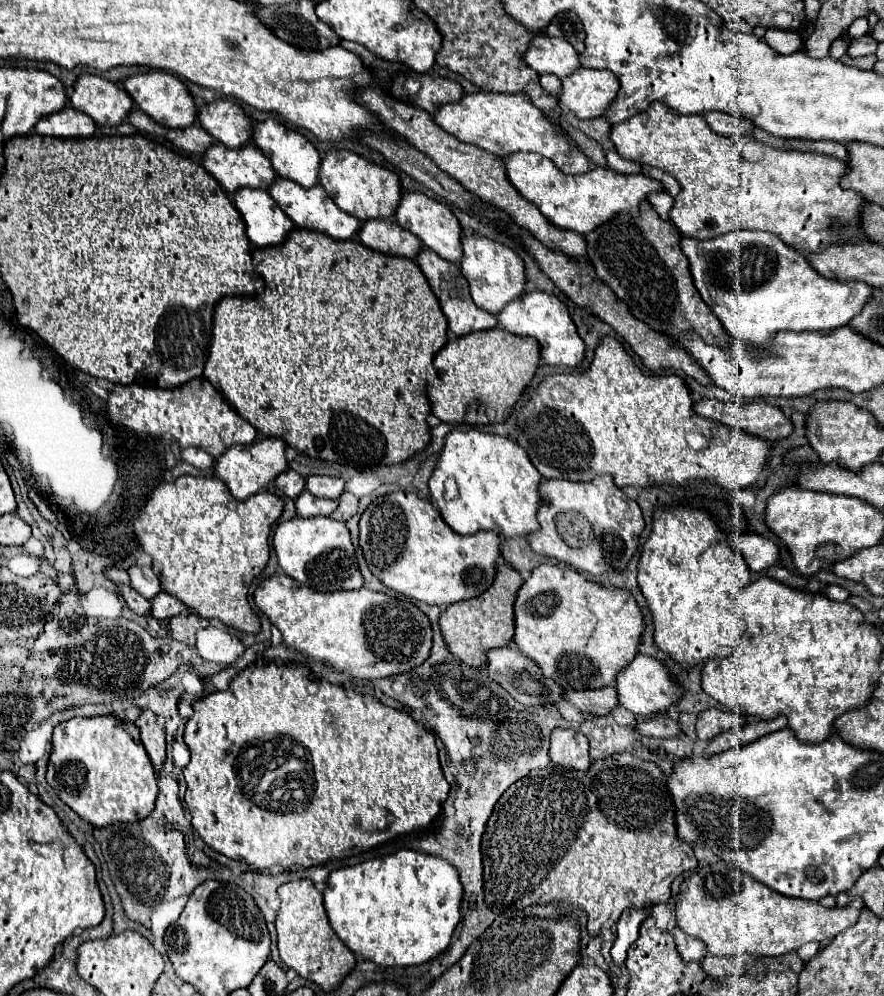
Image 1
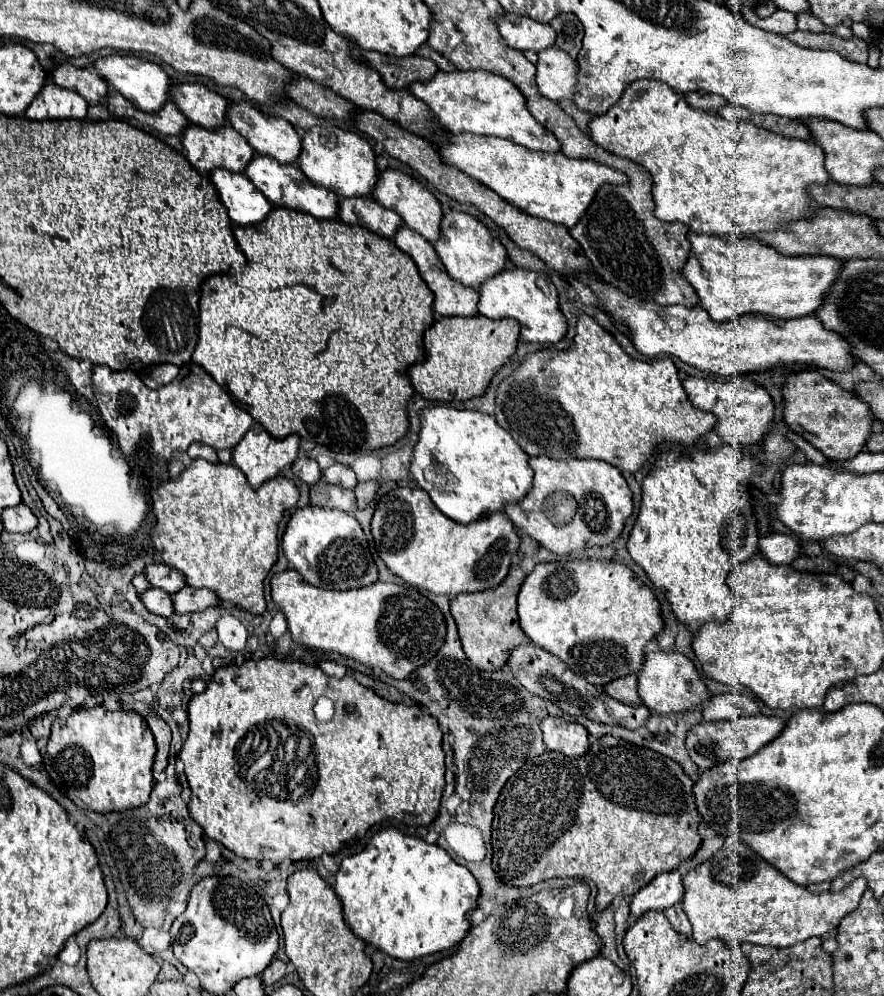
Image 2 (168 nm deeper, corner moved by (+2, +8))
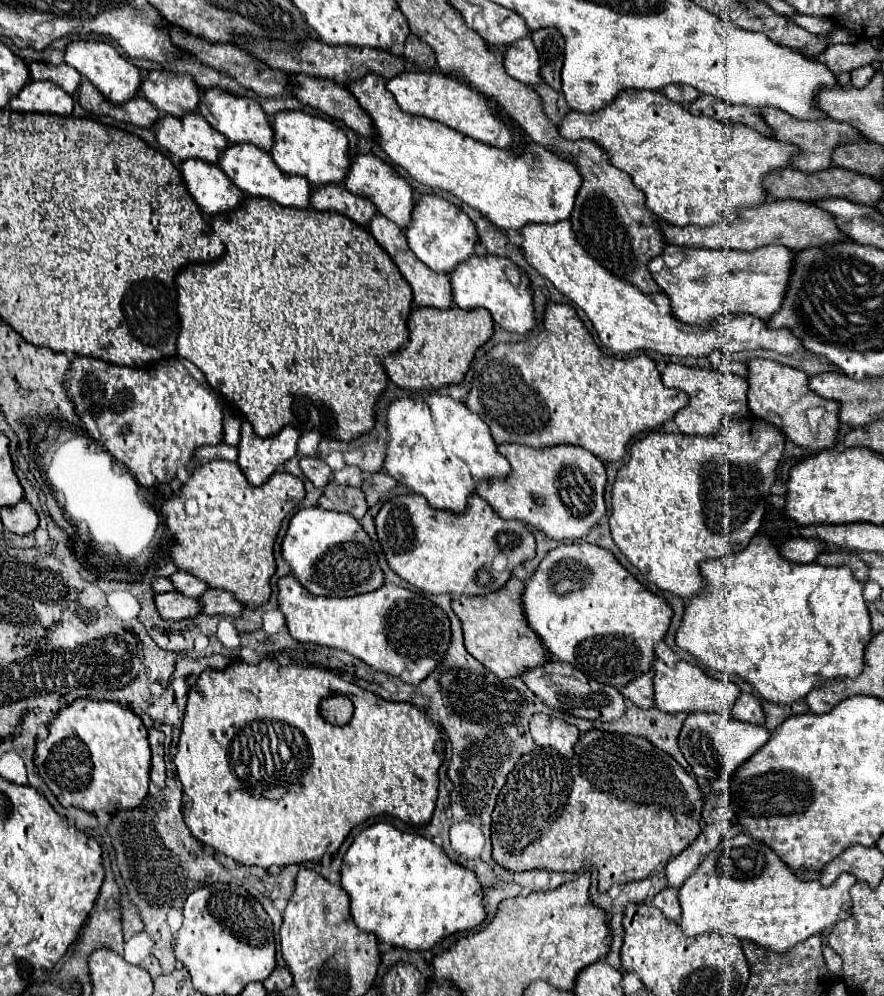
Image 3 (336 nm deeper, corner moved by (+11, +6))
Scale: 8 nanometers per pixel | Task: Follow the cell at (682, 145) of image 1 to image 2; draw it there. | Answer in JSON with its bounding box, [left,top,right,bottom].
[589,79,829,235]

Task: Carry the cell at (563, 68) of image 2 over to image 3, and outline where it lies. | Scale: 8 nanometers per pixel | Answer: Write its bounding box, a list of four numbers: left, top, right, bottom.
[504,37,544,87]

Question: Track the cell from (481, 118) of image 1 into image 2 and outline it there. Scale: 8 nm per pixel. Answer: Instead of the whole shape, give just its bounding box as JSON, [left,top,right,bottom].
[409,71,559,153]

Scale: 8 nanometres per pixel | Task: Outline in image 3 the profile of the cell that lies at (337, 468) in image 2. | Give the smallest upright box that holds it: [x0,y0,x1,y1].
[332,465,362,487]

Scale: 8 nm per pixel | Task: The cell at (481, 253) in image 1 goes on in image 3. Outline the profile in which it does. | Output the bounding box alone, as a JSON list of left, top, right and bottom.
[406,195,480,275]

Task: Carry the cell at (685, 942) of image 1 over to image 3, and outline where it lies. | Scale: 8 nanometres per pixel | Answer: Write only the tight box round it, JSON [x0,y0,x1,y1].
[654,889,680,921]

